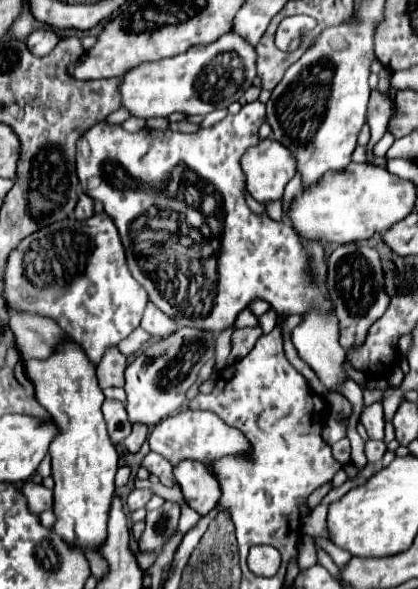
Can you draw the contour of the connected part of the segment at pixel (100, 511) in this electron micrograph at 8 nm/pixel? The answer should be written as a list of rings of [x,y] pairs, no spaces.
[[[67,340],[55,348],[47,360],[27,360],[25,374],[35,388],[35,398],[53,416],[59,436],[51,440],[49,454],[53,458],[55,480],[55,508],[57,514],[55,532],[71,546],[77,548],[101,548],[107,536],[107,514],[115,492],[115,472],[119,468],[117,450],[111,444],[101,414],[105,400],[97,380],[95,364],[73,340]]]

